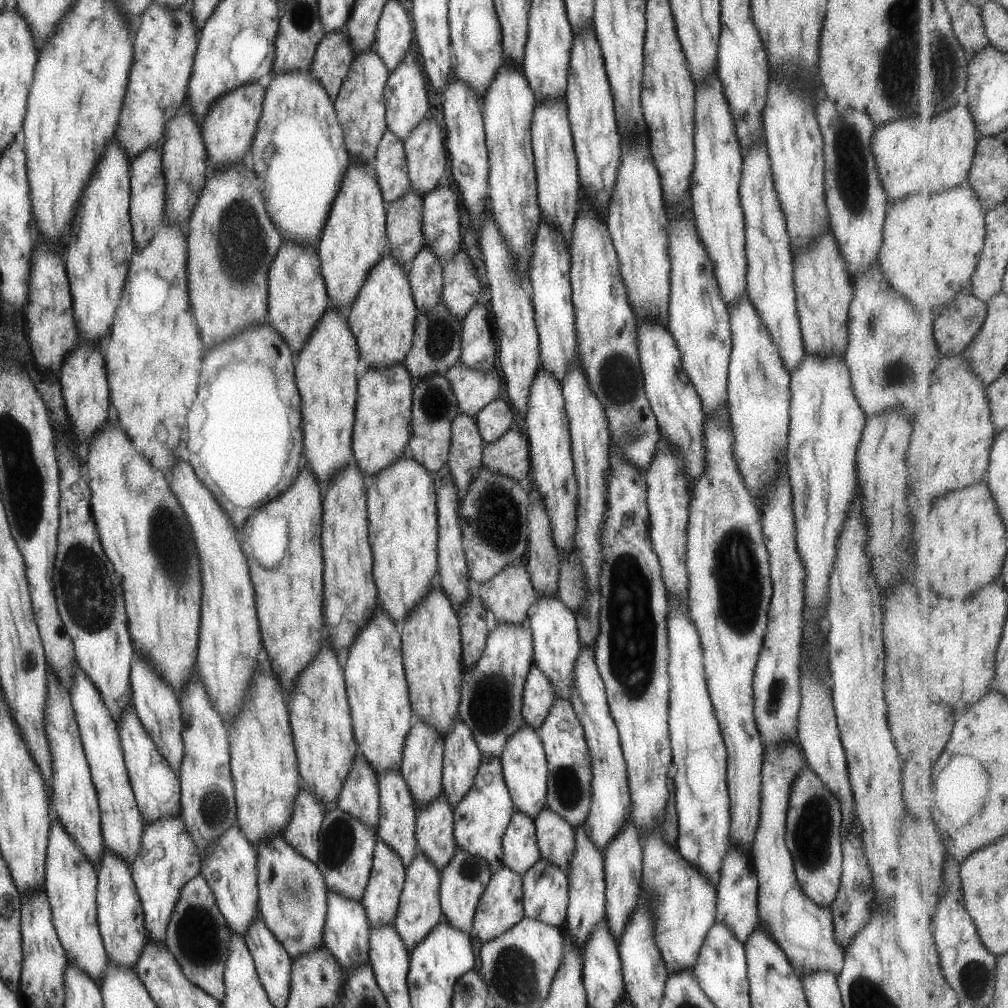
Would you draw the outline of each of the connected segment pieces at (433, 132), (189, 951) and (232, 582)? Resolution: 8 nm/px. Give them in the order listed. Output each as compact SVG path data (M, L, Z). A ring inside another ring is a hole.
M423 118L407 134L403 143L407 180L417 196L427 193L439 184L447 171L447 151L444 147L443 127L440 119Z
M197 874L188 880L187 884L183 884L179 892L179 900L175 902L175 908L171 911L171 918L167 922L163 943L175 956L183 976L220 1003L223 1002L223 992L225 992L223 972L225 972L225 960L227 960L229 932L231 930L219 912L213 893L205 879Z
M179 460L167 475L169 490L189 520L201 570L199 636L194 667L215 712L228 725L239 712L243 696L247 696L247 684L251 684L255 666L263 655L248 564L240 549L238 530L219 508L211 492L197 480L188 461Z

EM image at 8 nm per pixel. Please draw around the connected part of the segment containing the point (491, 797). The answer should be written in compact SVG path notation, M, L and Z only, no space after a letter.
M482 756L482 758L473 776L471 788L459 800L459 804L455 804L452 808L453 838L457 849L467 852L469 856L479 856L489 867L489 872L495 872L496 868L503 866L501 836L511 820L514 804L505 788L499 759L493 756Z

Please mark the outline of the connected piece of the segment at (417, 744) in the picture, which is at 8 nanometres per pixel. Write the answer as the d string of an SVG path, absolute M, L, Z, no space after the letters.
M414 719L407 736L403 738L403 756L401 756L398 769L411 793L415 810L431 804L431 800L435 800L435 796L441 794L442 754L442 736L439 736L429 724L423 724L423 722Z

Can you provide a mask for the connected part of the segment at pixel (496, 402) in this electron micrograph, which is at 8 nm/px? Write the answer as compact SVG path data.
M495 398L488 402L479 409L474 419L479 436L485 445L497 442L514 424L513 412L502 398Z

